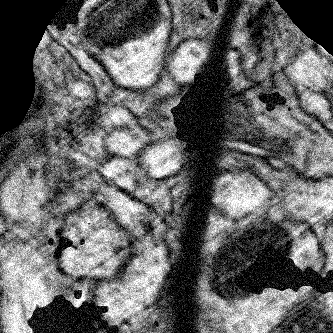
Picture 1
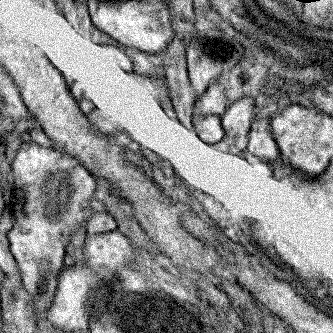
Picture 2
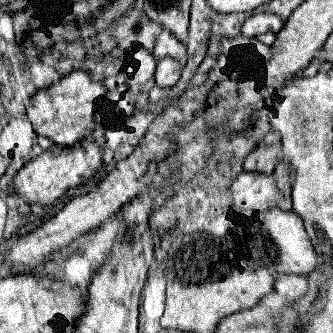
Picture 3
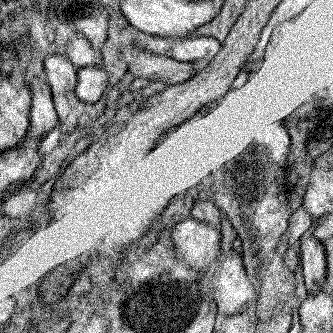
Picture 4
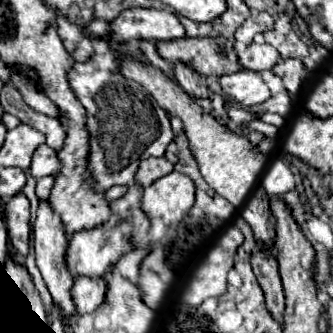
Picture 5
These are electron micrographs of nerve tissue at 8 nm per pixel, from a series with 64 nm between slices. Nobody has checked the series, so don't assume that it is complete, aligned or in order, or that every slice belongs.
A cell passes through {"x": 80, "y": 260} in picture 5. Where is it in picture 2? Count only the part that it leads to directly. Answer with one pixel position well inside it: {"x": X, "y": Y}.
{"x": 81, "y": 295}

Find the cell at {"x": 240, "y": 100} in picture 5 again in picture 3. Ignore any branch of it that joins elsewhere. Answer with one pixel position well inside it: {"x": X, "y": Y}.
{"x": 167, "y": 73}

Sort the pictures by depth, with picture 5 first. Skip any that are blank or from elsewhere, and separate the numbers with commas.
5, 1, 4, 2, 3

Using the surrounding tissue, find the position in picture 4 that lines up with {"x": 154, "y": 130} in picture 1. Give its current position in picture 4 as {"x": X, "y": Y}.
{"x": 106, "y": 56}

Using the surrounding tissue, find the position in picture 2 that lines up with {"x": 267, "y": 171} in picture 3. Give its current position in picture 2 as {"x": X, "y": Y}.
{"x": 92, "y": 231}

